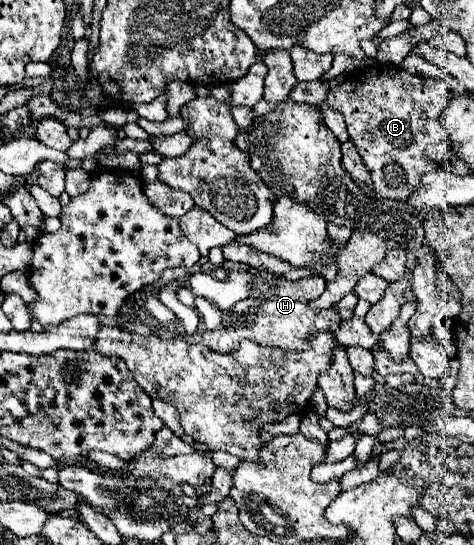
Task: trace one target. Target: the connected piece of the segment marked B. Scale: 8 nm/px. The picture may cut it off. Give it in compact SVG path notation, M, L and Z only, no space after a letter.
M371 65L353 71L341 85L329 89L325 101L321 101L317 109L333 109L343 115L349 139L357 145L367 171L373 175L373 189L383 199L403 201L409 197L409 193L413 193L413 189L417 189L425 173L439 169L439 165L451 155L449 135L441 129L439 115L447 108L453 96L444 80L411 75L393 65Z

